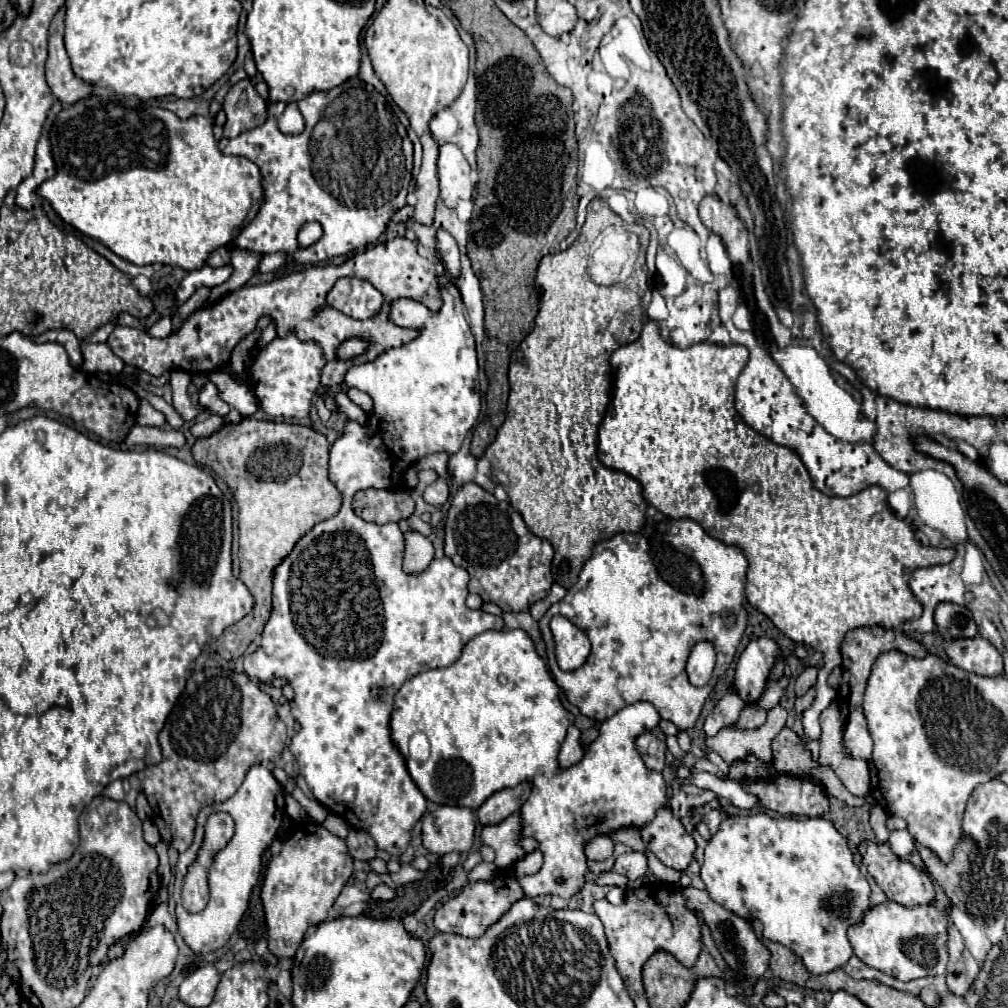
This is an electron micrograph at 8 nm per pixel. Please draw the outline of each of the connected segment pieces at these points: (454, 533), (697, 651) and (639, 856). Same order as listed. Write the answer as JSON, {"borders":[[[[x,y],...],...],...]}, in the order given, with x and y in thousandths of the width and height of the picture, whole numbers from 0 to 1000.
{"borders":[[[[469,478],[457,482],[447,496],[441,518],[441,552],[465,567],[465,587],[475,589],[479,597],[493,599],[499,607],[525,605],[545,589],[549,579],[547,540],[525,528],[513,506],[509,512],[505,498],[495,498]]],[[[701,635],[691,637],[686,643],[684,653],[682,653],[682,661],[680,661],[680,667],[682,667],[685,678],[691,682],[701,679],[705,669],[707,669],[707,663],[709,663],[709,643],[707,643],[707,639],[701,637]]],[[[622,845],[616,847],[608,859],[610,865],[618,867],[622,873],[634,873],[642,867],[642,849],[638,845]]]]}

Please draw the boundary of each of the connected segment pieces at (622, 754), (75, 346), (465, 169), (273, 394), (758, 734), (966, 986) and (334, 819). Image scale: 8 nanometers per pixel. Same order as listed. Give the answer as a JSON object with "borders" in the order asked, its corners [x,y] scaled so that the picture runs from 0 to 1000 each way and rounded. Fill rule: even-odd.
{"borders":[[[[493,625],[479,627],[465,635],[447,661],[424,665],[406,673],[392,688],[388,708],[388,734],[402,752],[404,764],[422,788],[432,798],[463,800],[473,804],[489,786],[513,780],[519,774],[528,778],[526,791],[516,803],[521,813],[519,829],[529,829],[539,845],[539,861],[531,869],[517,869],[514,872],[519,885],[527,891],[535,887],[551,887],[564,891],[578,879],[582,865],[582,851],[578,839],[592,827],[606,827],[618,819],[642,817],[654,800],[660,798],[660,774],[654,766],[640,760],[634,746],[630,744],[630,732],[654,718],[654,708],[648,698],[632,696],[620,700],[610,710],[596,718],[596,730],[584,740],[578,754],[566,764],[553,760],[553,748],[561,734],[561,726],[568,710],[555,696],[555,681],[545,671],[541,657],[531,647],[527,633],[519,625]],[[420,726],[426,732],[428,748],[422,756],[414,756],[404,746],[404,736],[410,728]]],[[[49,327],[49,329],[41,331],[37,337],[39,339],[57,339],[57,341],[61,341],[66,347],[66,351],[68,351],[70,363],[72,365],[80,363],[82,353],[80,353],[80,347],[78,347],[78,337],[76,337],[76,333],[70,327]]],[[[439,143],[436,147],[434,173],[438,181],[438,198],[451,206],[455,198],[467,198],[471,183],[467,179],[467,165],[451,143]]],[[[293,330],[273,335],[265,341],[247,363],[249,385],[257,395],[259,405],[271,415],[303,415],[309,405],[309,395],[316,385],[316,367],[322,363],[318,345],[313,339],[299,339]]],[[[769,700],[761,708],[761,716],[749,724],[735,724],[729,720],[715,722],[711,730],[701,732],[701,740],[715,748],[719,756],[727,756],[737,752],[741,746],[747,746],[755,754],[765,754],[765,734],[773,728],[781,716],[781,704],[777,700]]],[[[941,919],[941,956],[939,956],[939,978],[945,986],[957,988],[963,982],[963,976],[967,974],[967,968],[971,966],[971,956],[965,952],[965,948],[955,938],[953,927],[947,919]]],[[[326,808],[326,810],[322,812],[320,819],[322,819],[326,825],[330,825],[332,829],[336,829],[336,831],[344,831],[344,827],[346,827],[346,823],[348,823],[336,810],[330,810],[330,808]]]]}

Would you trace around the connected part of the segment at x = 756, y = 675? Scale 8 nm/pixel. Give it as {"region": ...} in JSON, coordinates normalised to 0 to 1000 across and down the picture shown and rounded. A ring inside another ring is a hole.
{"region":[[[765,637],[743,639],[731,657],[729,663],[729,683],[737,694],[751,694],[763,673],[763,665],[769,655],[769,641]]]}

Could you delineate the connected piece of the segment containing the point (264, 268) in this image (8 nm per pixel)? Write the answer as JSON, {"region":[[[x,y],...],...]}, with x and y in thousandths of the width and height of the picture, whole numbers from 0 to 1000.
{"region":[[[273,250],[273,252],[263,252],[261,256],[259,256],[259,262],[257,262],[257,270],[271,270],[271,268],[275,268],[277,264],[281,264],[283,260],[285,260],[285,252],[281,252],[281,250]]]}

